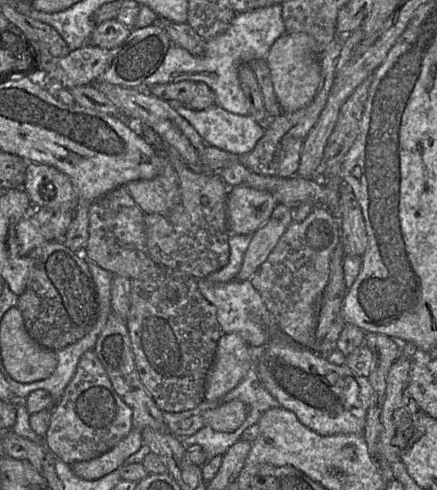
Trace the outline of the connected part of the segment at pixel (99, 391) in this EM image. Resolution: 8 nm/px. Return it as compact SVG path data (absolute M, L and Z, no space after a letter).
M94 349L80 357L72 379L51 411L43 441L55 457L68 465L109 451L133 428L132 410L114 390Z

